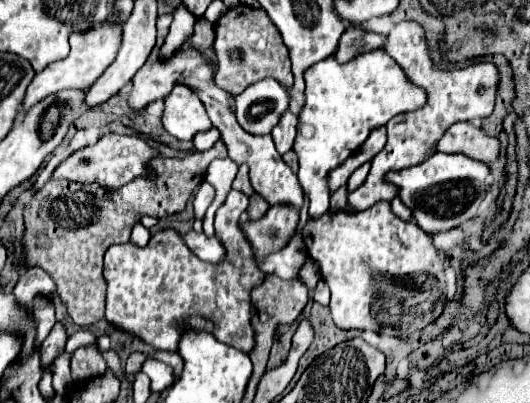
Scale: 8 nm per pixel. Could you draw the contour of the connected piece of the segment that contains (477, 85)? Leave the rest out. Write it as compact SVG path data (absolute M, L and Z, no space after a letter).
M401 22L391 28L385 42L385 52L401 66L407 80L427 92L427 104L419 110L397 114L387 122L387 144L385 148L371 160L371 172L367 180L349 194L349 204L357 210L367 210L379 200L391 200L397 196L397 188L385 184L385 172L403 170L409 166L427 160L433 152L433 144L445 134L445 130L455 122L465 120L481 120L493 112L495 92L499 84L499 72L493 64L473 64L467 68L447 68L437 70L429 60L429 50L425 44L423 28L417 22Z

